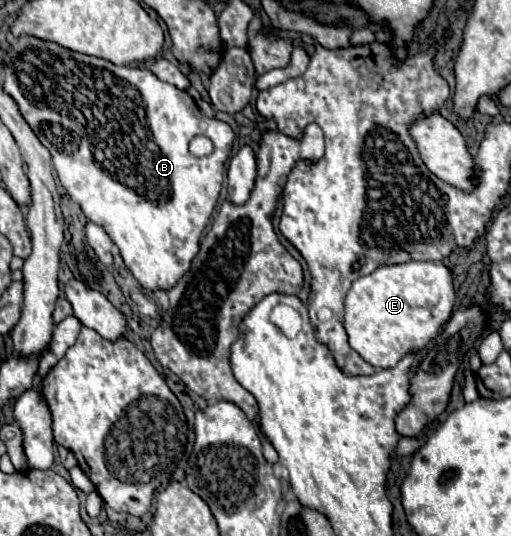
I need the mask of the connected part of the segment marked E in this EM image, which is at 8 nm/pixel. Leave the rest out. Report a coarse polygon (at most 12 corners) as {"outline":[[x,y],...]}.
{"outline":[[440,262],[380,266],[346,294],[350,346],[374,368],[450,320]]}

